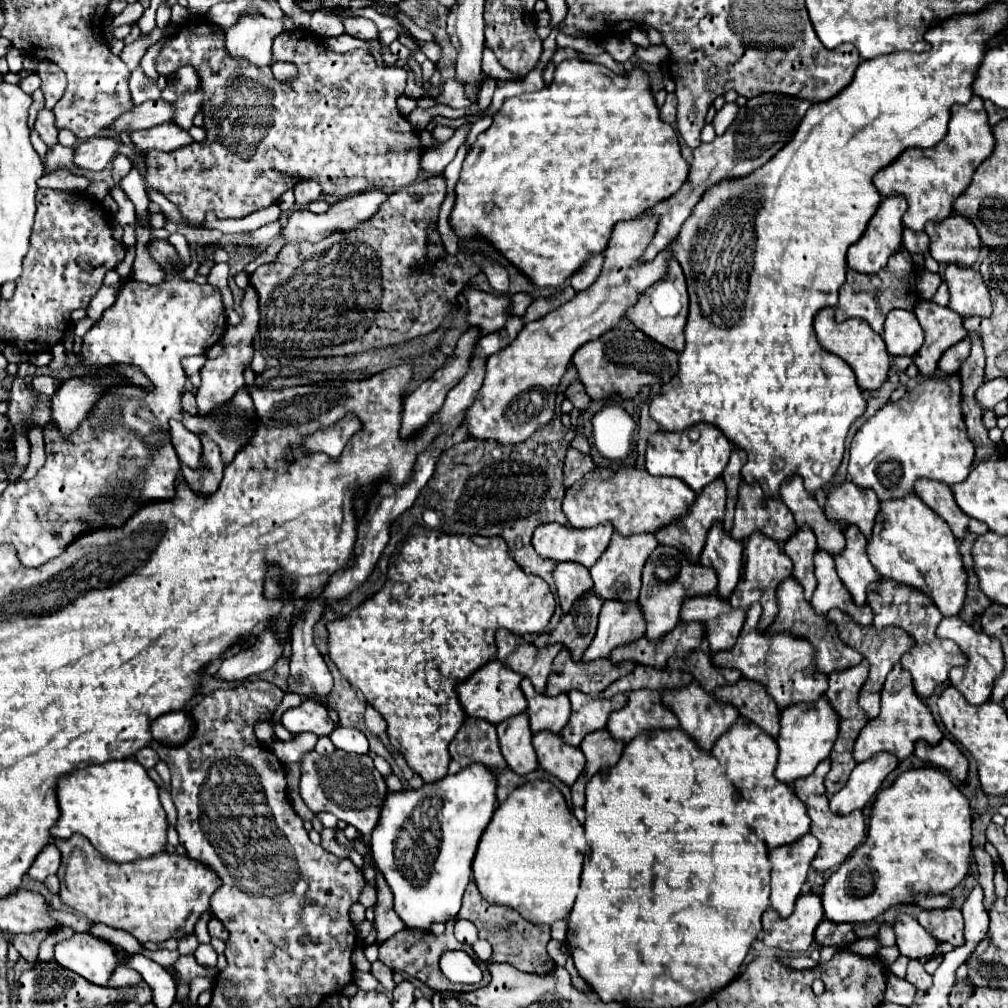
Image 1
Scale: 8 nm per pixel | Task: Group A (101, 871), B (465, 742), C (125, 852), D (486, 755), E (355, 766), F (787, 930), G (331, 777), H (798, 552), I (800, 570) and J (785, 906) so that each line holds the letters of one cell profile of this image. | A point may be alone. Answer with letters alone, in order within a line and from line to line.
A
B D
C
E G
F
H I
J

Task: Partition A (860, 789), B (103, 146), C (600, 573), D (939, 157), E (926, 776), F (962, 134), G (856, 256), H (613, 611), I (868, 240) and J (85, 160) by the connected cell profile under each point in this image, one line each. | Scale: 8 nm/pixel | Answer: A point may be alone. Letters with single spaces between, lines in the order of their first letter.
A
B J
C
D F
E
G I
H

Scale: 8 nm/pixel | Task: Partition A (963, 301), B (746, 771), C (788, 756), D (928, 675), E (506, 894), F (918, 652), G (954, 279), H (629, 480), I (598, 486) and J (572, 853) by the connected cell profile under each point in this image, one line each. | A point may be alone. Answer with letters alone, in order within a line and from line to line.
A G
B
C
D F
E J
H I

